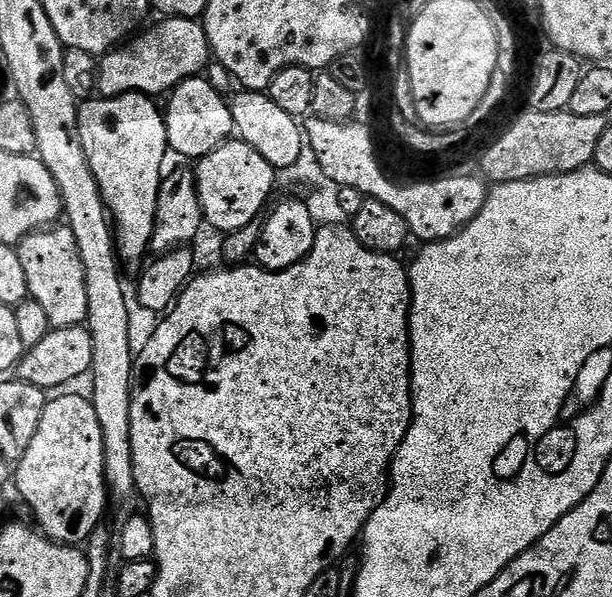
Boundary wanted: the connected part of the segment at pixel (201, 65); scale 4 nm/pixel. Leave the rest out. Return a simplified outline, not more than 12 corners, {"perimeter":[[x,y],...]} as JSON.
{"perimeter":[[169,16],[101,58],[97,92],[160,97],[212,59],[199,20]]}

